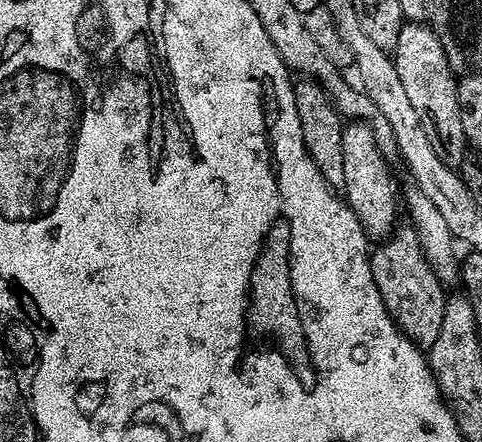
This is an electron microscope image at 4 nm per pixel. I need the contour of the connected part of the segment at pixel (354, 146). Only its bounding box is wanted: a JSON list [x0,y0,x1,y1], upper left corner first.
[341,122,400,238]

